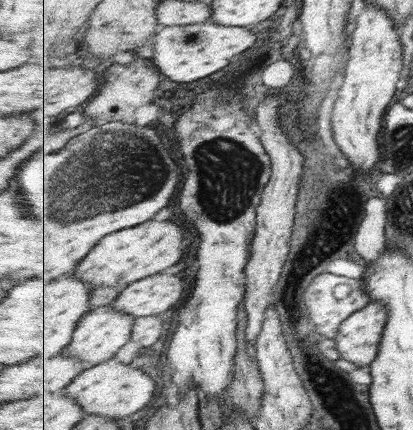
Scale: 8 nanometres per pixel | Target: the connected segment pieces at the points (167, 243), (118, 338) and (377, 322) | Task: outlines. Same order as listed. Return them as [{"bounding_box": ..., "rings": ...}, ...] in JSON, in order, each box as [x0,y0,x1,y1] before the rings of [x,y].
[{"bounding_box":[70,220,187,286],"rings":[[[149,220],[134,228],[118,231],[101,239],[100,243],[81,260],[80,266],[70,275],[81,277],[97,286],[130,285],[183,261],[187,250],[185,230],[177,222]]]},{"bounding_box":[63,303,136,370],"rings":[[[113,303],[90,310],[81,318],[73,336],[72,344],[65,348],[63,353],[81,359],[85,363],[85,366],[83,366],[85,370],[104,363],[112,359],[127,342],[131,341],[135,318],[136,316],[129,313],[117,311],[113,307]]]},{"bounding_box":[335,301,389,367],"rings":[[[372,301],[349,316],[341,324],[340,334],[335,339],[341,358],[360,367],[370,365],[379,356],[387,318],[389,309],[383,301]]]}]

